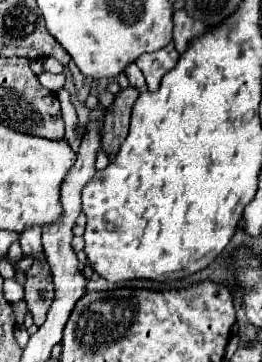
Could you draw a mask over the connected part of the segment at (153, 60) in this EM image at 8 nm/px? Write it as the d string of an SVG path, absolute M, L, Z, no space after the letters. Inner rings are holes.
M174 43L166 45L166 47L160 49L160 51L144 53L142 57L138 57L136 65L142 69L142 73L144 73L144 77L146 77L148 91L156 91L156 89L158 89L162 75L176 65L178 57L180 57L180 55L178 55Z

